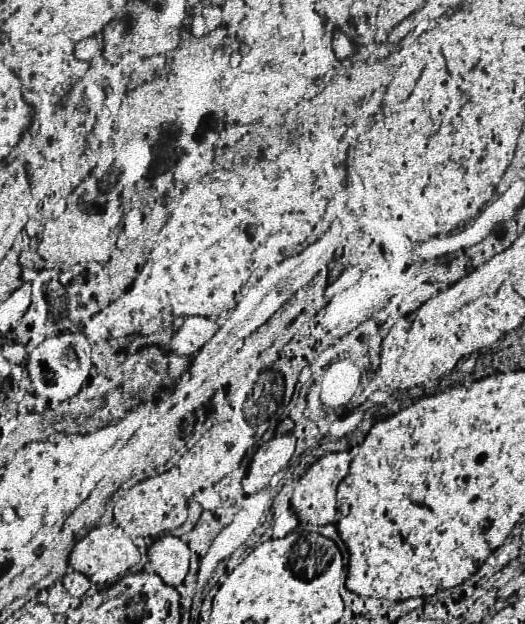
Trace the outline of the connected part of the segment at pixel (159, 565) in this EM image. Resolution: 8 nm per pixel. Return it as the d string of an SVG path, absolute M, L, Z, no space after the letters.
M163 535L149 549L149 563L165 583L177 587L189 573L191 549L183 537Z

